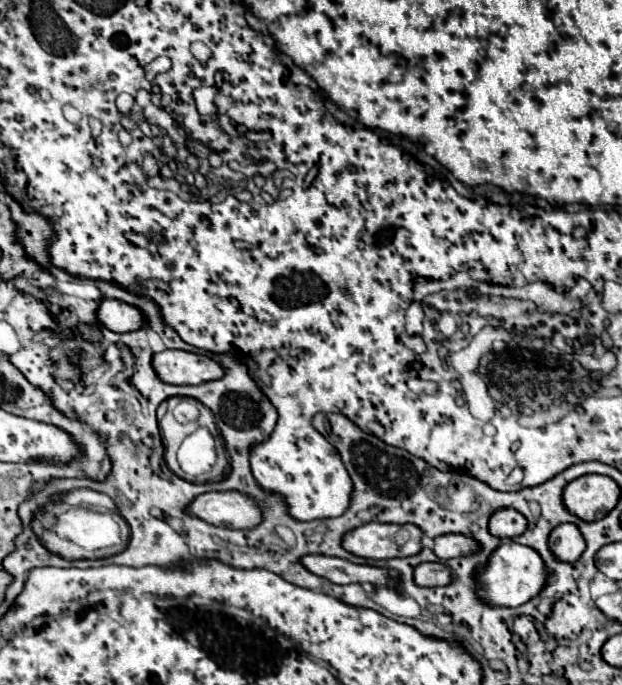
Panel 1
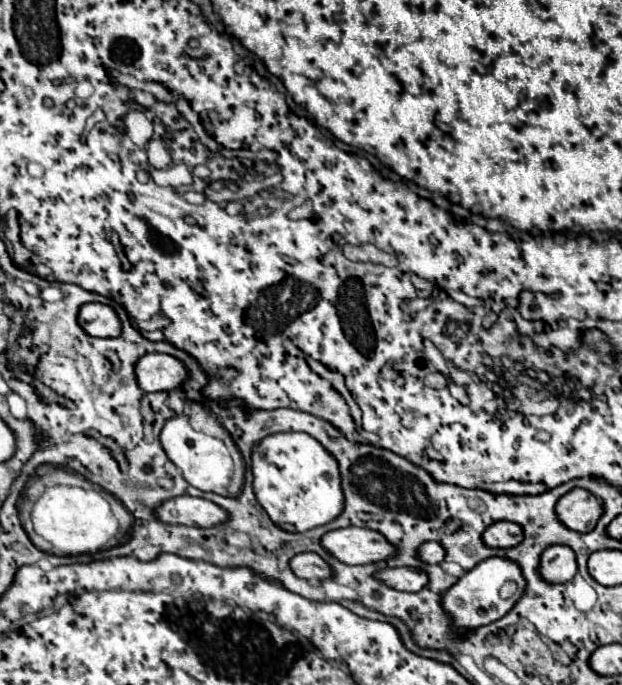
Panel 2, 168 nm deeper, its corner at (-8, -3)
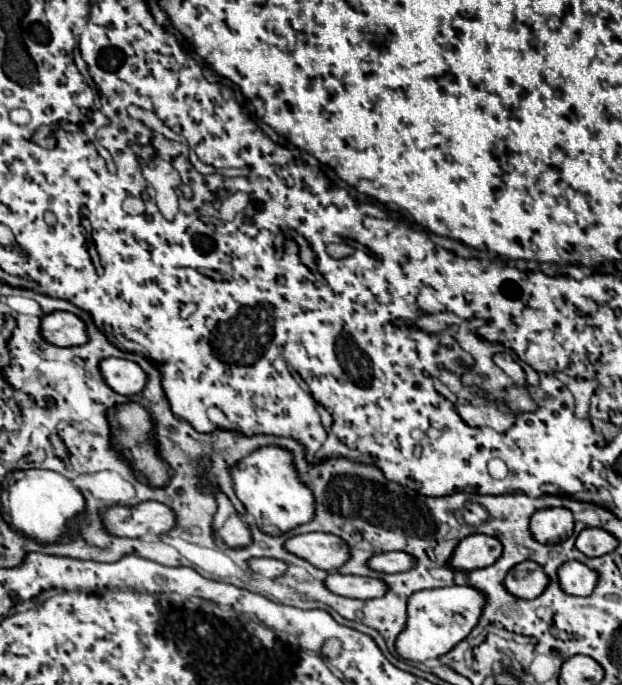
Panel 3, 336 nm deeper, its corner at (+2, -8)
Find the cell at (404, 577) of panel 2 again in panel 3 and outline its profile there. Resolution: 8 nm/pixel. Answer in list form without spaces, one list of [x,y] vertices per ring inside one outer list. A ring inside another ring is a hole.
[[[331,571],[325,577],[325,587],[341,597],[353,597],[353,599],[373,599],[381,597],[387,591],[387,585],[379,579],[367,579],[367,577],[355,577],[355,575],[341,575],[337,571]]]

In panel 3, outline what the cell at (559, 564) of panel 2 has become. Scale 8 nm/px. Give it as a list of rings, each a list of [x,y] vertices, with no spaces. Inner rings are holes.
[[[523,561],[509,571],[503,585],[517,599],[535,599],[543,593],[547,583],[547,575],[535,561]]]

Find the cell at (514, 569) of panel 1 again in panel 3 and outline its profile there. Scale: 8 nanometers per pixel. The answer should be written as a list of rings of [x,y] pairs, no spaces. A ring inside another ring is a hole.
[[[445,587],[445,589],[423,589],[415,591],[407,599],[407,621],[405,631],[397,635],[395,651],[399,657],[409,661],[427,661],[445,655],[459,641],[463,641],[469,631],[477,625],[483,611],[485,597],[473,587]]]

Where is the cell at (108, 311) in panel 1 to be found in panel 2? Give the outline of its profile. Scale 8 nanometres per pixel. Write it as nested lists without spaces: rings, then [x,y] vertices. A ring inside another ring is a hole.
[[[83,304],[79,310],[79,324],[91,336],[115,338],[121,334],[121,320],[107,304]]]

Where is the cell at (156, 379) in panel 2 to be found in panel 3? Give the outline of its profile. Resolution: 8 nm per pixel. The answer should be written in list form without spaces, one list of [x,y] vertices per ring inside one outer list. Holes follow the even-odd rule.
[[[103,359],[101,361],[101,377],[103,381],[119,395],[131,397],[135,393],[141,393],[141,389],[147,383],[147,375],[143,373],[143,369],[127,359]]]

